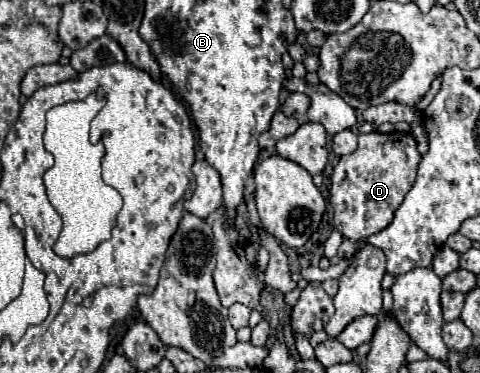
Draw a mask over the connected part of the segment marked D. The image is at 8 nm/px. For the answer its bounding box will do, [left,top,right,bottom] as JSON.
[330,134,422,242]

